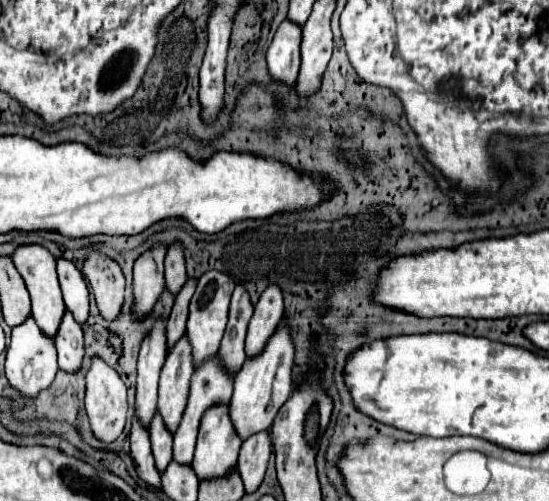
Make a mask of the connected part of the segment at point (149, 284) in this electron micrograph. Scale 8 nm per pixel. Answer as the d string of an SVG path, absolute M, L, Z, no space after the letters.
M158 243L152 251L144 251L134 263L134 313L136 313L136 319L142 319L144 315L148 315L152 311L156 299L160 297L160 293L164 289L164 255L166 255L166 247L164 247L164 243Z

